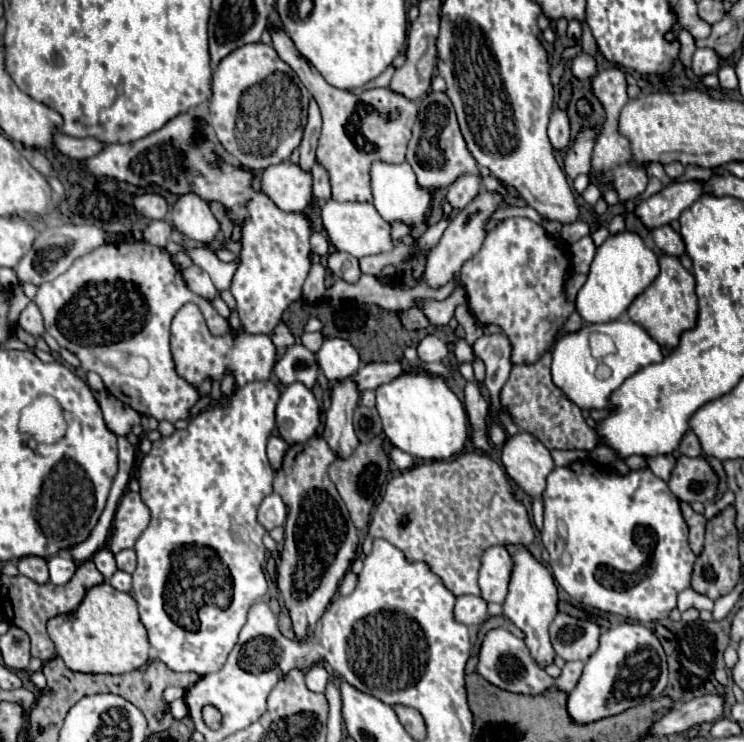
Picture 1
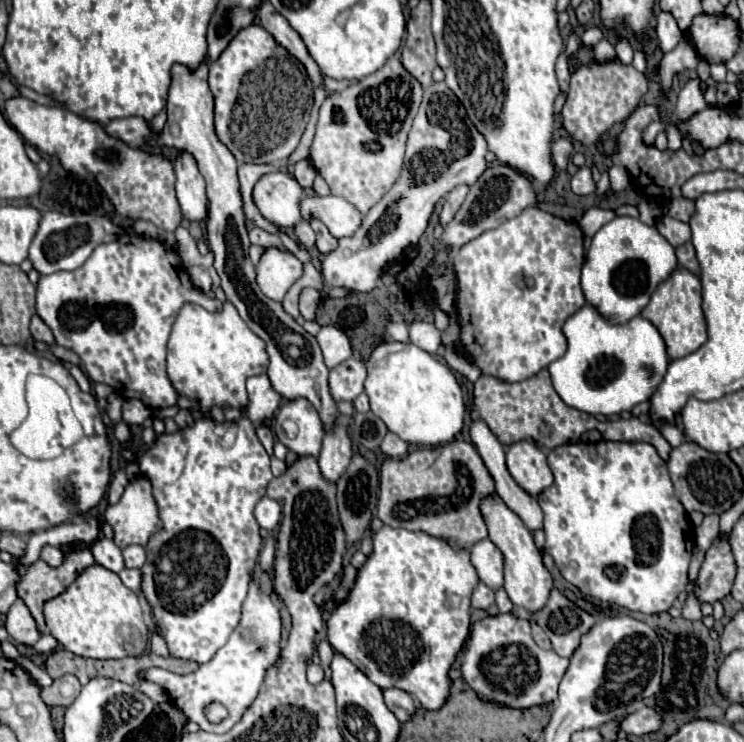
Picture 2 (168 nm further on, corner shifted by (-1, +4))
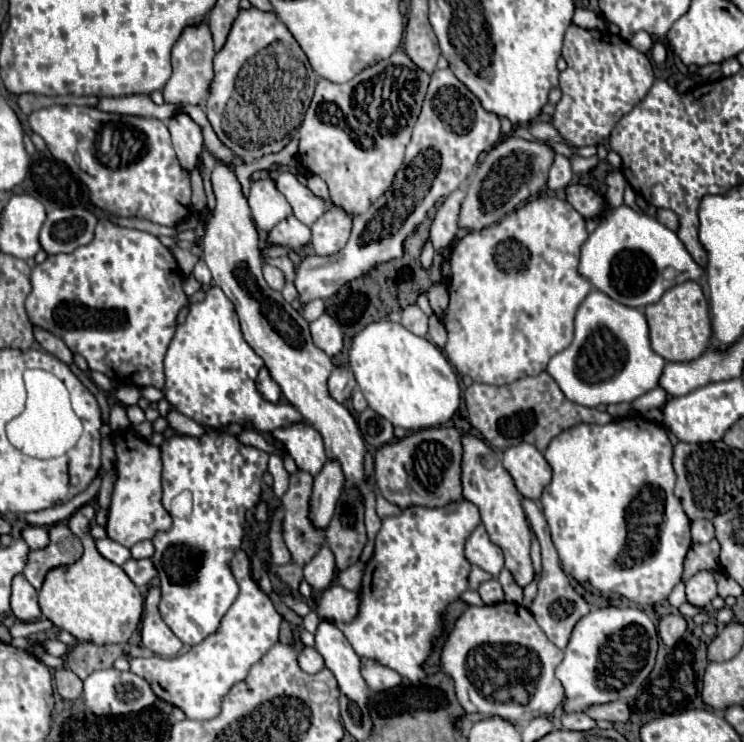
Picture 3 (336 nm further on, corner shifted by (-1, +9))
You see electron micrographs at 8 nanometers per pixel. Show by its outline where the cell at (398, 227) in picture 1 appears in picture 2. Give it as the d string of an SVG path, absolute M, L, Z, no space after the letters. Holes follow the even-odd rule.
M434 82L424 90L424 100L408 134L404 168L396 184L370 208L362 228L352 238L342 238L338 248L322 260L322 276L328 286L342 286L354 292L370 292L380 270L396 260L406 248L418 244L428 226L428 218L440 198L458 184L472 186L486 170L486 140L470 124L466 110L444 82Z

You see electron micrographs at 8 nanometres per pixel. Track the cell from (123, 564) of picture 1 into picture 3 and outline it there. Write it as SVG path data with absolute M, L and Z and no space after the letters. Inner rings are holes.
M140 541L130 551L132 551L134 559L144 559L144 557L152 557L154 555L154 545L152 545L152 541Z

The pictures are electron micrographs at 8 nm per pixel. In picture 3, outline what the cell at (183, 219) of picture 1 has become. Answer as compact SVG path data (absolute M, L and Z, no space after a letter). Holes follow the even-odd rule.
M180 111L168 121L168 129L182 167L192 171L198 155L202 153L202 129L186 113Z

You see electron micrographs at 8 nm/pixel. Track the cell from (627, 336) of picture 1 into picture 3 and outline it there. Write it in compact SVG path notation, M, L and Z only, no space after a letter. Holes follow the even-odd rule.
M594 289L586 295L576 313L576 333L570 347L554 355L548 373L562 393L578 405L598 407L630 403L658 385L666 361L652 351L648 323L640 309L626 307L606 293Z

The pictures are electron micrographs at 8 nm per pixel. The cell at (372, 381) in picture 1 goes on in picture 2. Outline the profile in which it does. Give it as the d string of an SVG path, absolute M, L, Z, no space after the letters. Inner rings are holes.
M350 358L330 370L330 394L334 400L354 402L364 392L366 364Z

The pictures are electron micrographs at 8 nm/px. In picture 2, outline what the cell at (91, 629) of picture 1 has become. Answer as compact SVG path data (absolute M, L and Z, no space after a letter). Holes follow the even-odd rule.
M90 566L78 580L54 600L44 604L44 616L48 632L72 654L96 660L114 660L140 656L150 642L150 630L144 622L138 596L122 584L118 574Z

